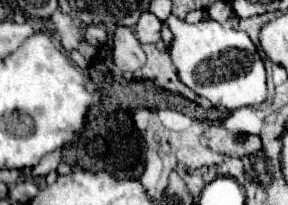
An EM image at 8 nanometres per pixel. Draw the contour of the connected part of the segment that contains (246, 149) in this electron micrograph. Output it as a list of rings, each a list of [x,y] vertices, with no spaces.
[[[211,126],[207,132],[207,142],[215,152],[243,158],[261,150],[261,138],[249,134],[231,134],[223,126]]]

